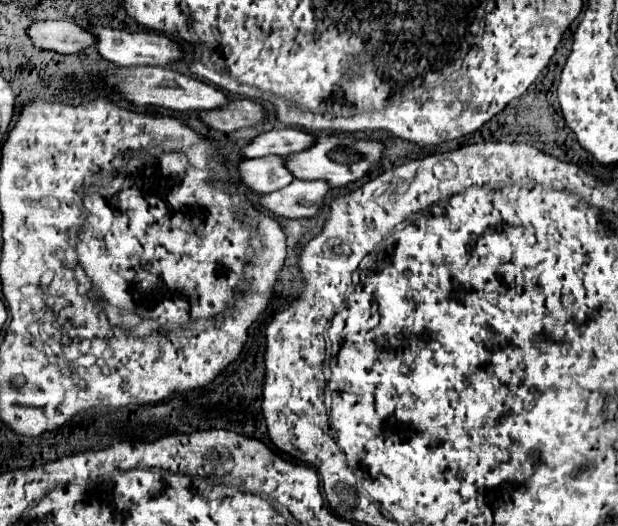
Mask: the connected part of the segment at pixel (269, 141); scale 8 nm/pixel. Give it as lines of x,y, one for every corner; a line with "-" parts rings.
281,128
281,130
269,130
253,138
251,144
247,144
241,150
243,158
257,158
275,154
275,156
287,156
289,152
301,152
313,144
315,136
307,134
297,128

